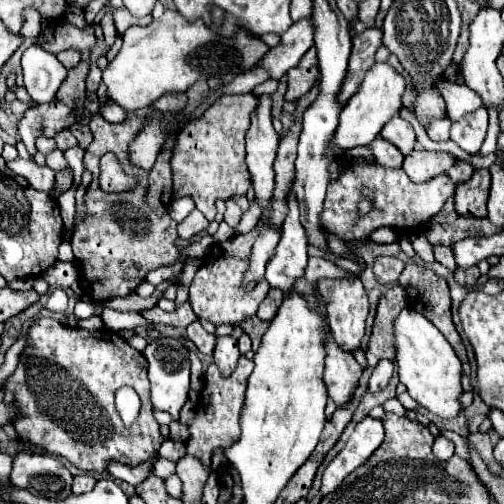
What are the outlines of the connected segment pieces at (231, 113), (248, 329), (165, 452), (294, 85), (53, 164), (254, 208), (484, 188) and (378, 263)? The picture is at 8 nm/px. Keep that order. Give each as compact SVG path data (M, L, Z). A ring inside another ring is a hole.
M224 94L198 118L198 122L190 122L178 134L178 142L172 154L172 170L174 170L174 198L192 196L196 208L206 216L206 220L214 220L216 216L216 200L228 200L246 196L250 190L250 174L244 162L244 136L250 128L250 116L258 106L258 98L254 94L230 96Z
M248 318L248 320L244 320L240 326L244 326L244 332L252 338L252 352L256 352L258 350L258 346L260 346L260 338L262 338L262 334L266 332L266 328L268 328L268 324L270 322L262 322L260 318Z
M166 440L162 446L160 446L158 450L158 454L162 456L162 458L168 458L168 460L180 460L184 454L186 454L186 450L184 450L184 442L174 442L174 440Z
M310 48L304 54L302 62L288 72L286 100L294 100L294 98L304 96L314 86L316 76L318 76L318 58L316 58L316 50Z
M52 150L50 154L46 154L46 166L52 170L62 170L66 168L66 158L62 156L62 150Z
M254 202L254 204L250 204L250 210L244 212L244 216L242 216L242 220L240 220L240 224L236 226L234 232L236 234L248 234L248 232L252 232L256 228L256 224L258 224L258 218L260 218L260 208Z
M474 170L472 178L456 188L456 212L462 216L486 216L486 200L490 192L490 170Z
M378 256L374 260L374 274L376 274L378 282L382 282L382 284L398 280L402 270L404 270L404 262L394 256Z

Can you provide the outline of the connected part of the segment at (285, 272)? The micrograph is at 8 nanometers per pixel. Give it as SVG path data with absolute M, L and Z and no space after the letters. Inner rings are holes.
M288 194L286 198L288 214L282 222L282 242L278 244L276 254L270 258L266 266L265 279L272 288L280 288L288 292L296 278L304 276L304 268L308 262L308 234L300 222L300 208L296 194Z

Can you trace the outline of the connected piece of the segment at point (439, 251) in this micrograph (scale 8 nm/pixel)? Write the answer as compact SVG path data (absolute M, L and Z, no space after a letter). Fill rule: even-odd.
M446 246L434 248L434 256L436 256L436 260L438 260L442 266L446 266L450 272L454 272L454 270L456 270L456 264L454 264L454 256L452 256L450 248L446 248Z

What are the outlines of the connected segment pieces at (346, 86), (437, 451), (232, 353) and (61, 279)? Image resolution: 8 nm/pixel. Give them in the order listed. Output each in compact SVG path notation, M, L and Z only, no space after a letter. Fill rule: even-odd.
M364 30L362 34L352 38L352 54L350 54L350 70L346 74L346 82L342 84L342 102L346 102L362 82L366 70L374 64L376 50L382 46L382 30Z
M438 436L438 438L434 440L432 450L434 450L434 456L436 456L438 460L448 460L448 458L452 458L452 454L454 454L454 444L452 444L448 438Z
M220 336L216 340L216 348L214 348L214 362L216 366L220 368L222 376L230 376L232 370L236 368L236 362L238 362L238 340L232 338L232 336Z
M57 261L48 270L42 272L40 276L52 288L62 288L62 290L68 290L79 278L78 271L73 262L61 261Z

